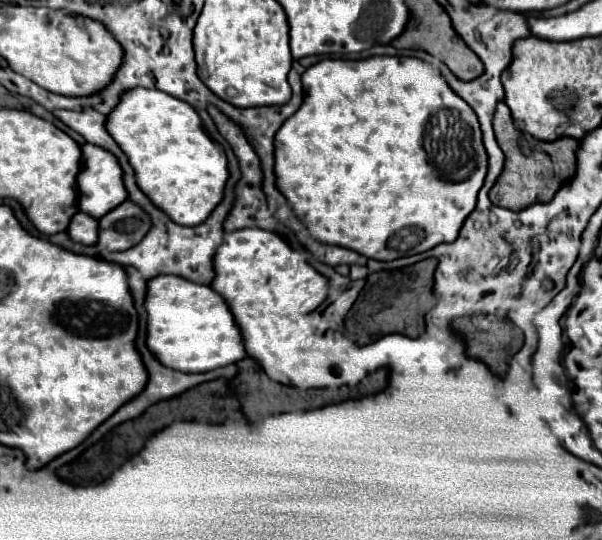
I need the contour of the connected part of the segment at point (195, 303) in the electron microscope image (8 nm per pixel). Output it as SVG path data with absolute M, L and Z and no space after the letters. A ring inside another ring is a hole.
M161 275L149 281L145 299L149 313L147 347L165 367L183 373L203 373L247 357L245 341L227 301L209 285L197 285L177 275Z

